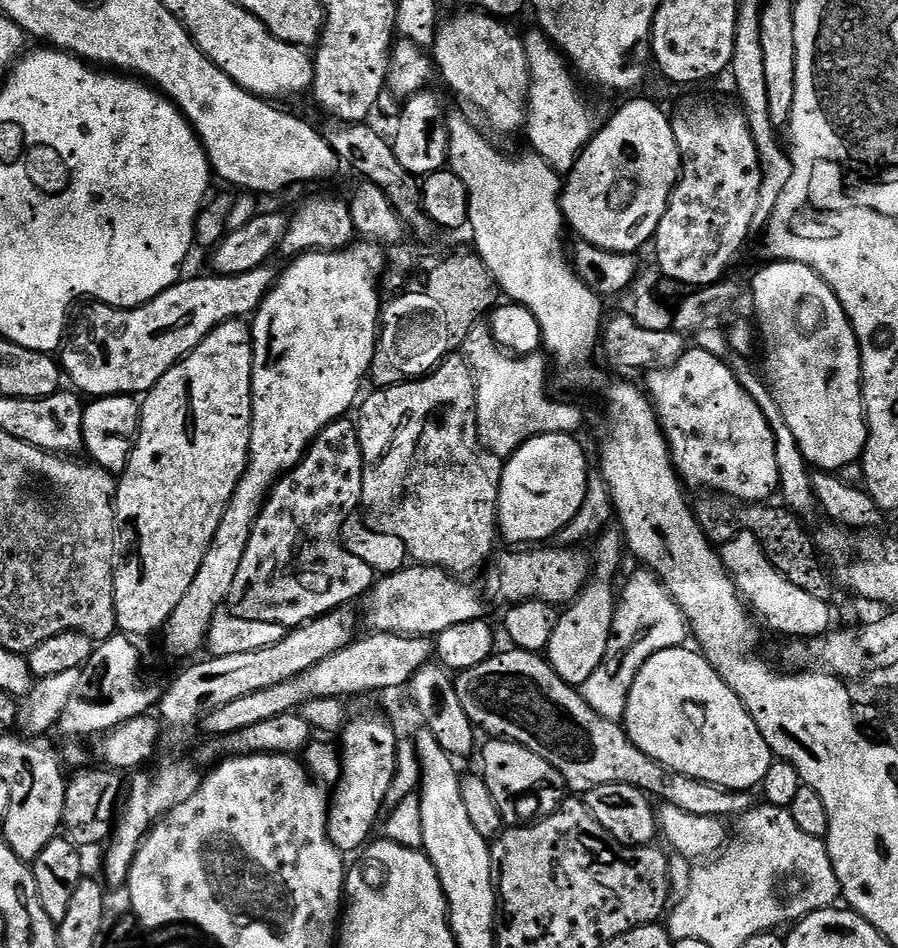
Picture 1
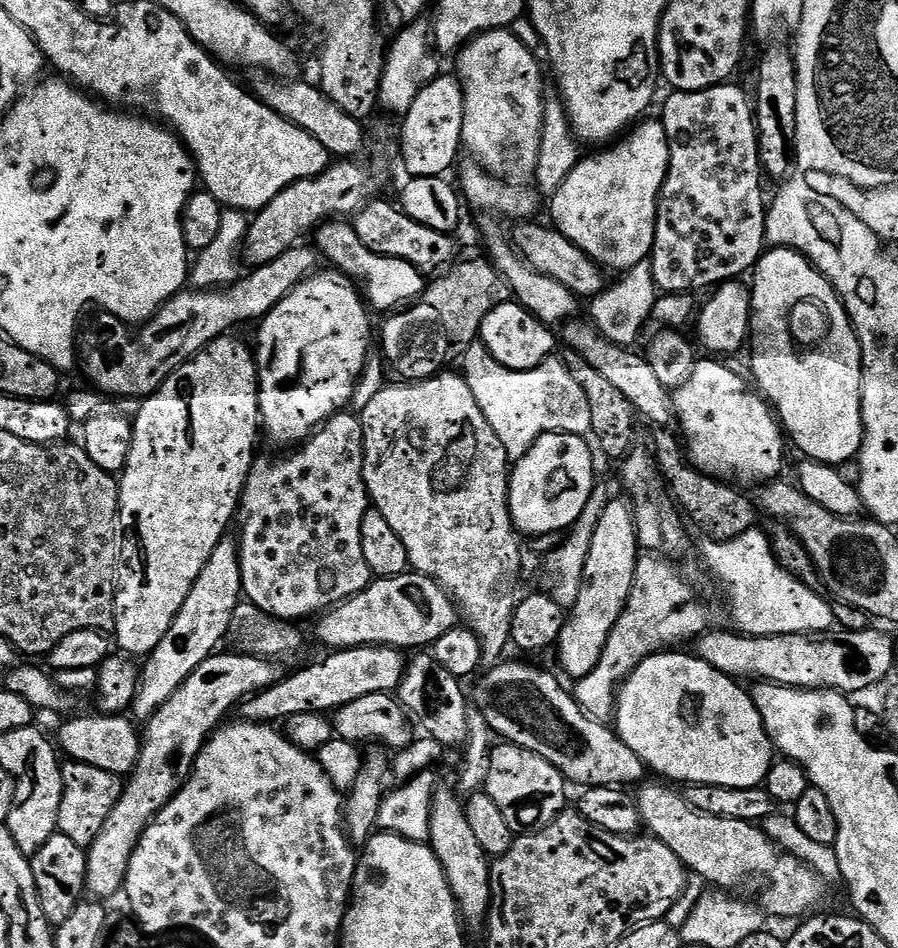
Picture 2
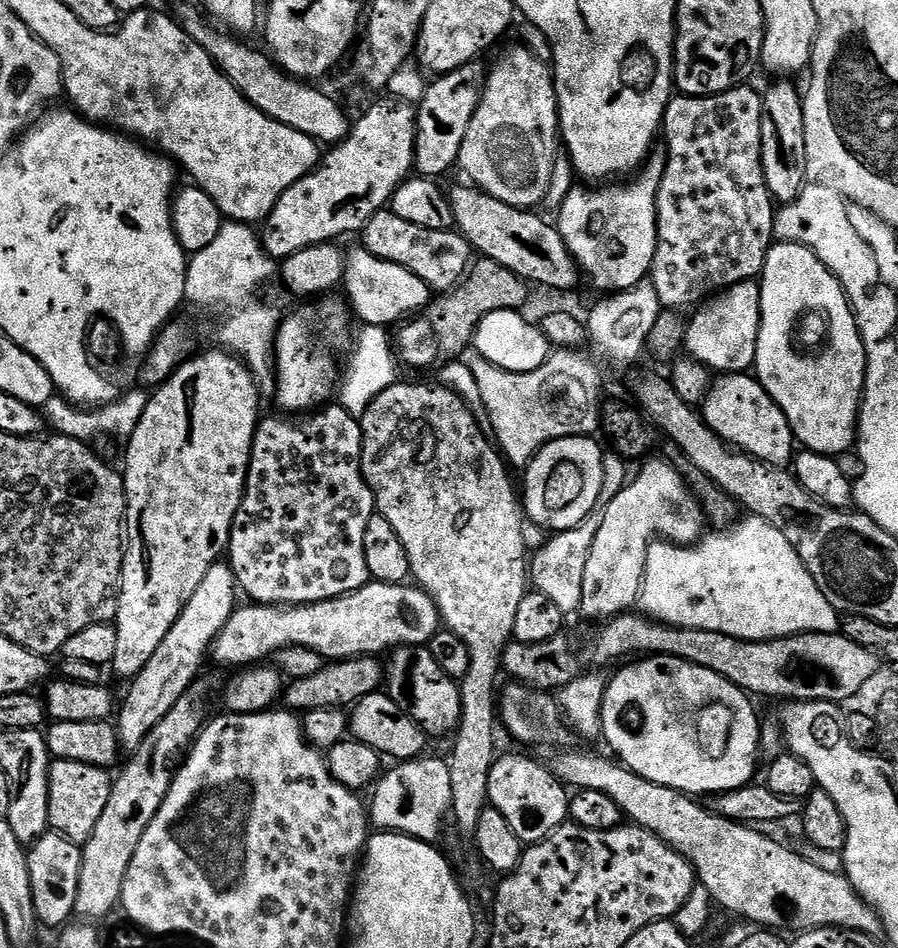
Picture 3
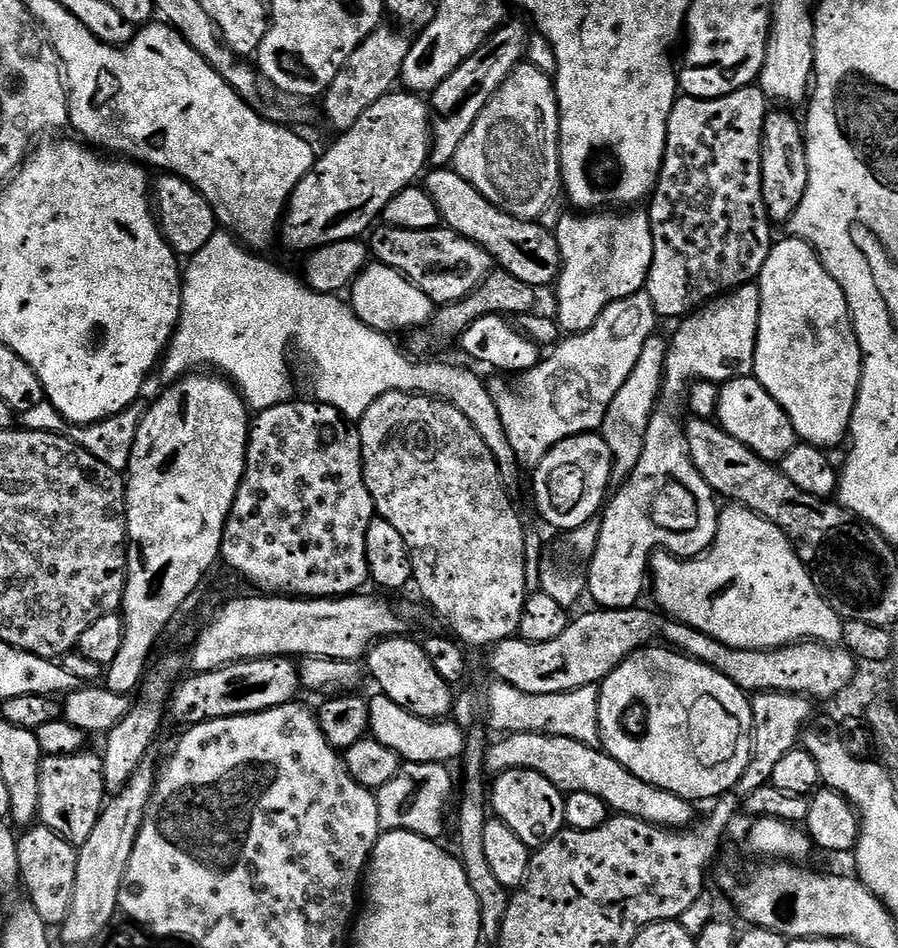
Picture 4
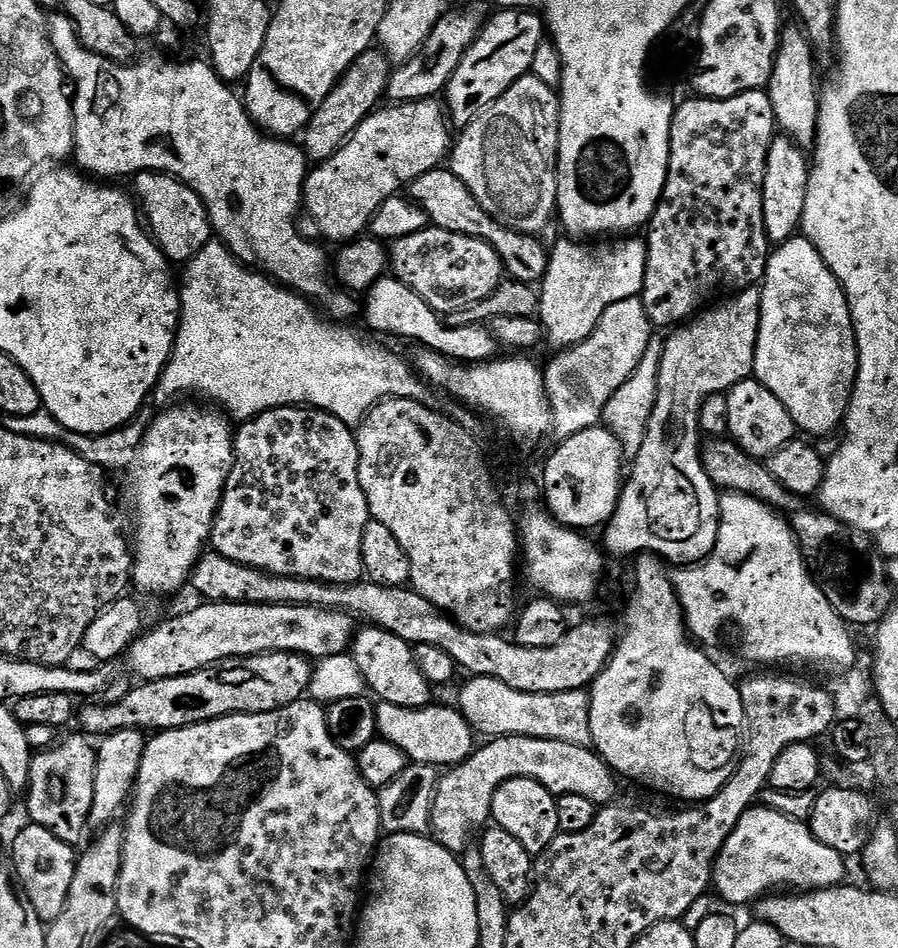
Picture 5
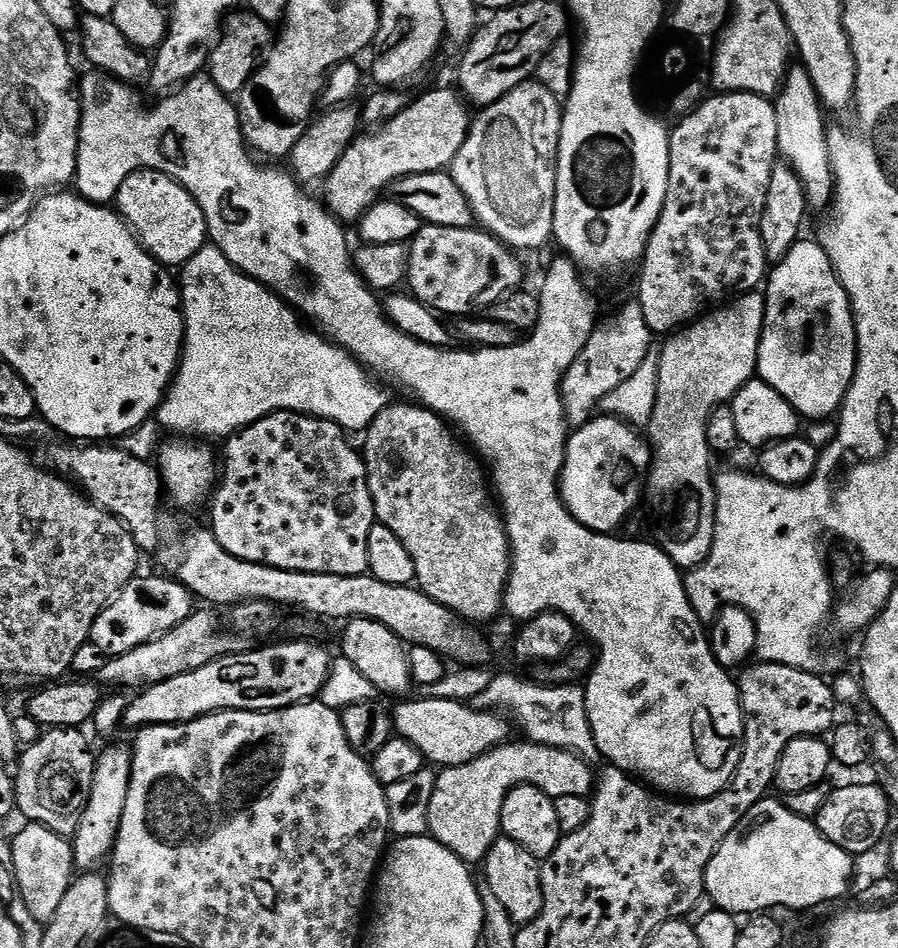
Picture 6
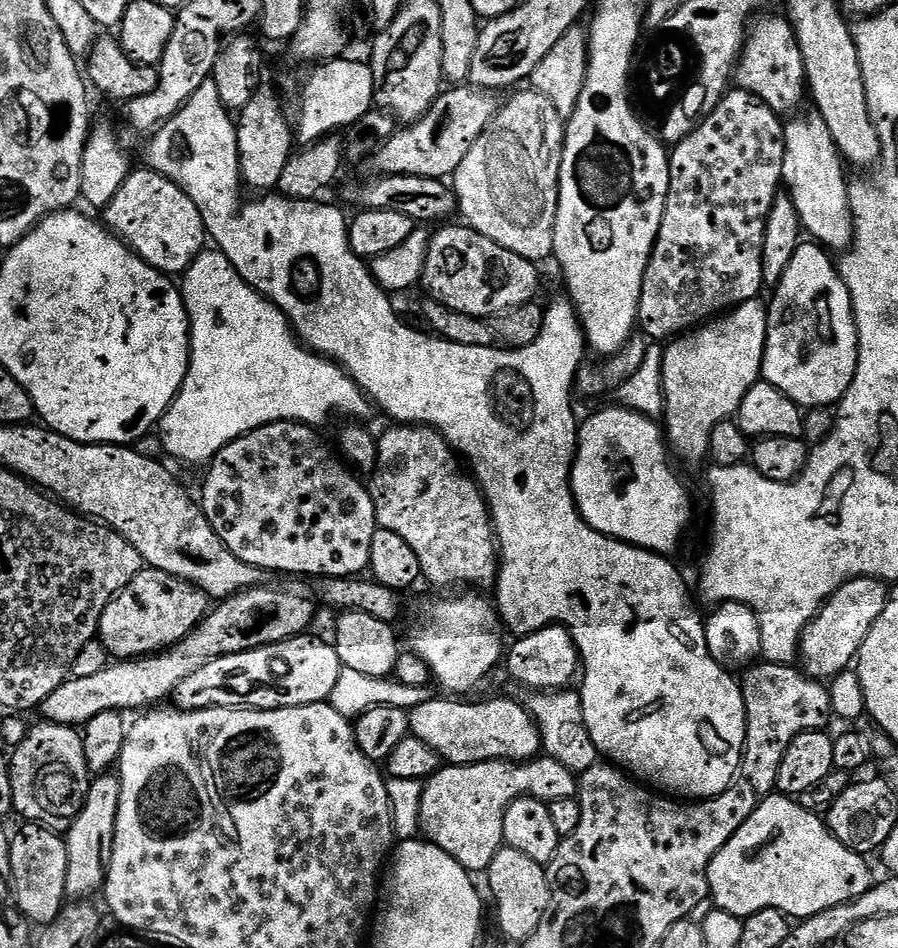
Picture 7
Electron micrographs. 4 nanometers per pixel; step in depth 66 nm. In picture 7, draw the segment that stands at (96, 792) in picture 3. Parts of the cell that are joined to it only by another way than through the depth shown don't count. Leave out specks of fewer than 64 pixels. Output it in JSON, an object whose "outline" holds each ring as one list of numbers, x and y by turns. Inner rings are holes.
{"outline":[[47,722,39,723,33,723,29,727,28,737,10,752,8,769,10,770,10,786,14,790,14,809,25,816,23,818,25,821,64,834,72,824,72,819,82,810,88,793,90,773,86,766,84,738,76,728]]}

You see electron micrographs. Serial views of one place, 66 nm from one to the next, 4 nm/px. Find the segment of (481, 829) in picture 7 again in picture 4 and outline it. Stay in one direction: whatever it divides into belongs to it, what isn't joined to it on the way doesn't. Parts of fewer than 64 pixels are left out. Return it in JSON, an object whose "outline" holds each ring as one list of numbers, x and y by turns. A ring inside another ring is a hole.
{"outline":[[509,732,501,735,497,740,500,740,497,744,489,743,486,748,484,767,489,773,499,774,506,770,518,770,519,768,534,770,538,774,542,774,542,778,550,778,550,782,554,782,554,786,558,786,560,792,565,794,585,792,594,794,594,798,602,798,602,802,606,802,606,806,613,813,633,816,647,824,656,824,659,828,673,830,687,829,693,823,693,801,684,800,678,794,670,794,666,790,650,786,650,782,642,782,642,778,630,774,630,770,626,770,613,756,609,756,600,748,591,748,582,742,574,742,574,738,548,736,545,732]]}

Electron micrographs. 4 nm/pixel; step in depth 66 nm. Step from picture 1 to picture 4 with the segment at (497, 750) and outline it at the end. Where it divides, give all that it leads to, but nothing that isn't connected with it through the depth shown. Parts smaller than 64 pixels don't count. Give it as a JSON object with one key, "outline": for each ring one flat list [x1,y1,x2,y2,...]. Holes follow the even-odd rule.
{"outline":[[519,768,501,772,493,780,496,781,490,784,490,808,495,819,510,826,530,850,542,847,547,840,553,840,559,832,565,831,565,793,560,792,550,778,542,778,542,774,534,770]]}

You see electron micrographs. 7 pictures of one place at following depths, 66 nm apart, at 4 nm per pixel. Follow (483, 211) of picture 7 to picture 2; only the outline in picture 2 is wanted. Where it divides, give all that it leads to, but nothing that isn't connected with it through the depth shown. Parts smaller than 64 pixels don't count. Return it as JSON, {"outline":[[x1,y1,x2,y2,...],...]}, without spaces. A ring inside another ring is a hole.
{"outline":[[502,28,473,37,455,60,454,72,464,91,462,144,469,157,504,184,531,185,542,146,546,103,537,53,526,50,512,31]]}

